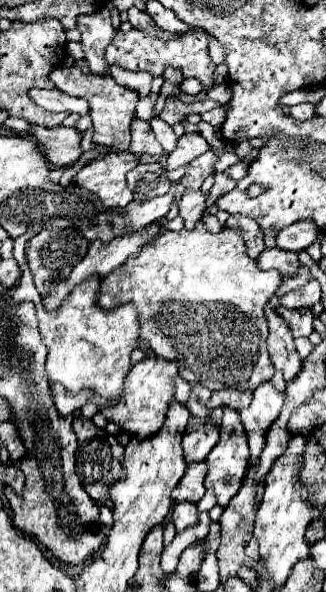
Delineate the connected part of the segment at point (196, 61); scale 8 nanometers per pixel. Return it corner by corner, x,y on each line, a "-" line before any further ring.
131,29
129,33
117,31
115,39
111,39
111,43
107,47
105,61
109,65
121,65
121,67
125,67
129,71
147,71
153,77
163,75
165,67
173,65
173,67
183,69
185,79
195,77
195,79
199,79
203,83
203,87
209,87
215,65
213,65
209,53
207,53
207,45
209,45
209,35
205,31
201,31
201,29
181,33
181,37
175,39
175,41
155,39
155,37
149,37
149,35
145,35
143,31
137,31
137,29

